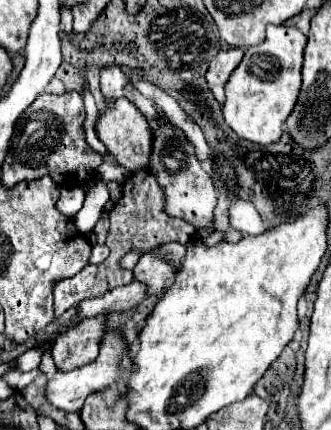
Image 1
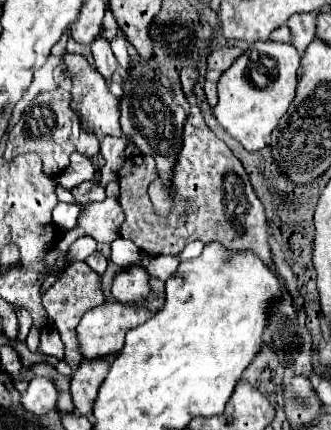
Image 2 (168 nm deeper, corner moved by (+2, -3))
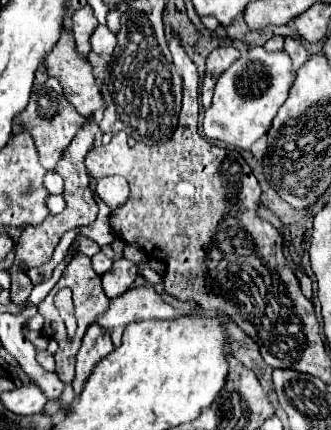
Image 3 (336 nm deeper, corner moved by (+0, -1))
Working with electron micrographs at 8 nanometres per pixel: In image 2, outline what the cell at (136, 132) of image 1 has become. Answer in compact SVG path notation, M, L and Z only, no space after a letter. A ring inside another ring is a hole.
M67 54L65 64L67 64L67 68L71 72L71 78L73 78L71 108L73 108L73 112L77 112L77 116L81 120L81 128L85 128L85 132L93 132L99 140L105 138L105 136L123 136L121 124L119 124L121 112L117 112L119 100L109 92L107 82L103 80L103 76L97 74L97 70L93 70L87 64L87 60L79 54Z

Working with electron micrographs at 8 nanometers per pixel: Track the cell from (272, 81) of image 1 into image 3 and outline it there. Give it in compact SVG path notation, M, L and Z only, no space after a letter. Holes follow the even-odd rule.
M263 46L247 50L239 58L239 62L235 62L219 76L215 84L213 102L203 116L205 136L249 150L253 142L259 140L269 130L277 110L287 100L291 84L293 84L291 58L283 50L267 52Z

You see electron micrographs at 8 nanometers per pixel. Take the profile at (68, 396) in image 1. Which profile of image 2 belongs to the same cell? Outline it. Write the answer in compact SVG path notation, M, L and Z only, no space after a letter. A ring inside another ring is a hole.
M37 376L29 382L27 392L21 396L21 404L25 410L33 414L45 414L55 410L59 400L59 388L53 380L45 380L45 376Z

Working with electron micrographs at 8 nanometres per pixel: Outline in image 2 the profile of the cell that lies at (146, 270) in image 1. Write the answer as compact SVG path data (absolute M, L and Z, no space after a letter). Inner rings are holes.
M131 266L121 270L113 282L113 296L123 304L141 304L149 300L149 272L143 266Z

